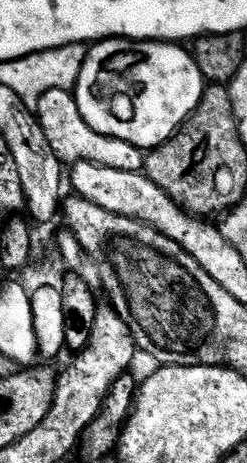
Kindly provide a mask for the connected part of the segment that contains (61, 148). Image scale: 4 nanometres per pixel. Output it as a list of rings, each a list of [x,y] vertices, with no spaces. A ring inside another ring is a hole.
[[[60,88],[59,90],[47,90],[35,101],[35,117],[41,124],[43,134],[49,143],[50,150],[55,152],[62,161],[74,165],[77,163],[93,163],[101,167],[110,167],[113,170],[125,170],[131,172],[141,172],[145,163],[146,153],[142,149],[136,148],[131,142],[123,142],[119,138],[111,138],[99,134],[91,126],[87,126],[85,119],[77,110],[77,101],[72,91]]]

